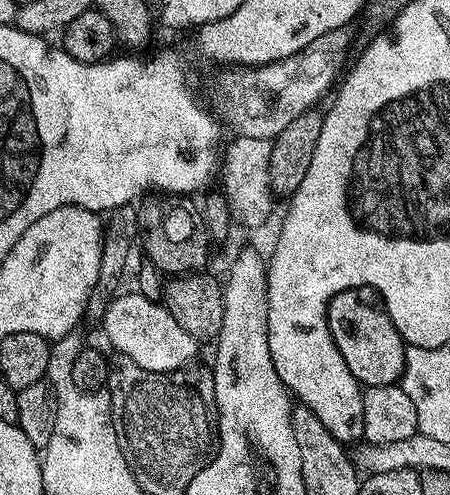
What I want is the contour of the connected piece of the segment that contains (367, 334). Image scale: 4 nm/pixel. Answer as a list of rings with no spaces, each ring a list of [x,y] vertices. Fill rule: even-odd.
[[[346,292],[336,294],[332,302],[329,303],[329,334],[333,342],[339,348],[343,356],[347,368],[353,373],[358,383],[362,387],[366,386],[392,386],[400,383],[401,375],[405,372],[405,352],[407,343],[401,337],[401,333],[395,328],[395,324],[389,319],[388,313],[384,309],[376,310],[373,306],[364,306],[359,299],[356,298],[356,293]]]

